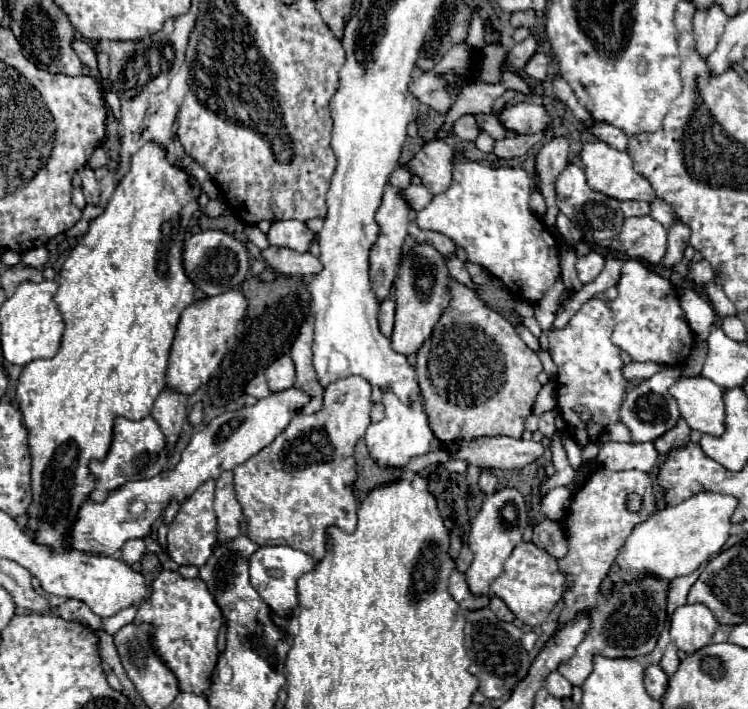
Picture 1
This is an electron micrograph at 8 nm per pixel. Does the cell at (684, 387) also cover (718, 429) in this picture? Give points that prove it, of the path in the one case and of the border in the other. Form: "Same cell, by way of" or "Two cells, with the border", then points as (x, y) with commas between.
Same cell, by way of (704, 406)

